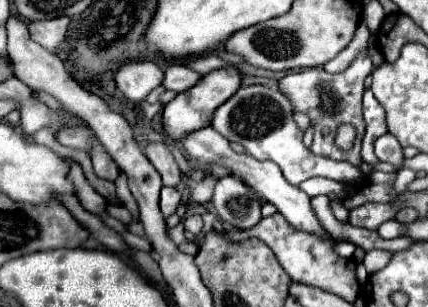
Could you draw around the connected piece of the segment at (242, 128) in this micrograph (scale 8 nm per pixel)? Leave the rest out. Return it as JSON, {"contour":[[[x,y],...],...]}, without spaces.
{"contour":[[[241,86],[225,104],[221,104],[213,116],[211,126],[225,136],[229,142],[239,142],[253,158],[257,160],[273,160],[289,184],[299,186],[303,180],[323,176],[343,184],[351,184],[353,188],[363,188],[367,176],[347,162],[327,160],[323,156],[311,154],[311,150],[303,144],[303,132],[293,120],[293,108],[287,96],[283,96],[277,88],[269,86]]]}

